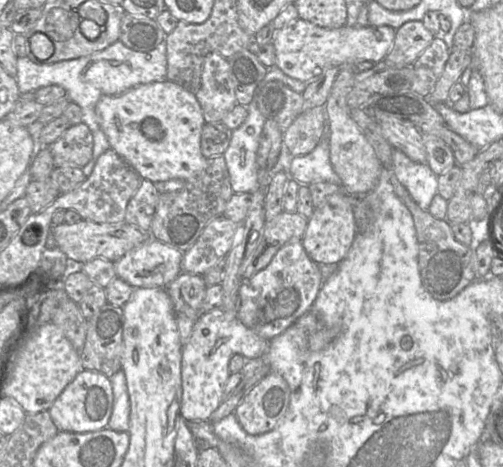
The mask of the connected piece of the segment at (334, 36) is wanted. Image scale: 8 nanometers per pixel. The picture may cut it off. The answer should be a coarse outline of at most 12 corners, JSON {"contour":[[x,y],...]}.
{"contour":[[297,18],[274,32],[275,66],[310,82],[384,60],[389,26],[328,29]]}

